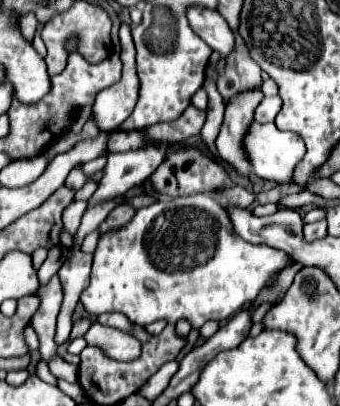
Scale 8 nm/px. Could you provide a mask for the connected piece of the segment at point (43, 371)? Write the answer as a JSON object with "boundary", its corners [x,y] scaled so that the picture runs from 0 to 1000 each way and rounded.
{"boundary":[[[118,884],[118,889],[106,894],[106,924],[112,924],[124,938],[135,938],[135,943],[159,943],[159,948],[165,948],[165,929],[147,919],[141,894],[135,894],[129,884]]]}

